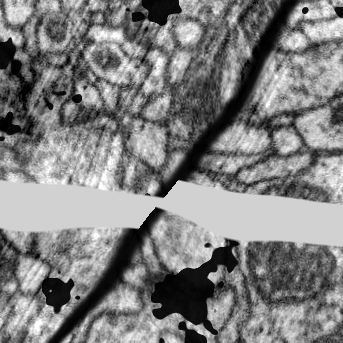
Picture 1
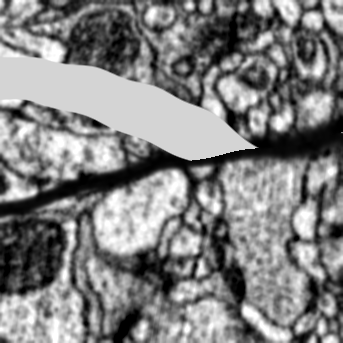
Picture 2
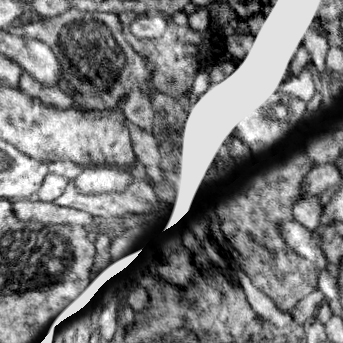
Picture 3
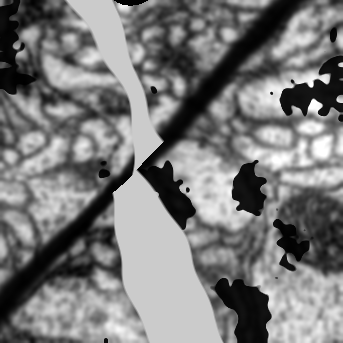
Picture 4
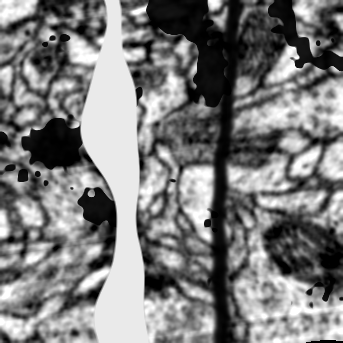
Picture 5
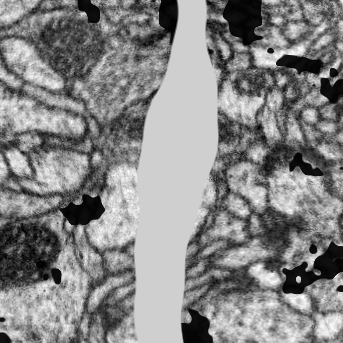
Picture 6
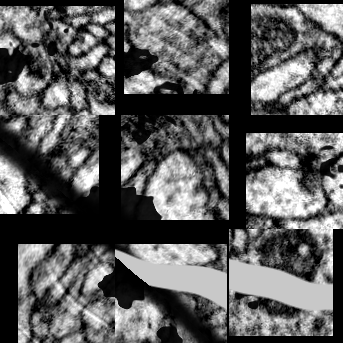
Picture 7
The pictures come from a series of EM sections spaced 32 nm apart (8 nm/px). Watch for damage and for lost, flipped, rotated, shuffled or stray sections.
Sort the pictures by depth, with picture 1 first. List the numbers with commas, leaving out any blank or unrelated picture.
1, 2, 3, 4, 5, 6, 7

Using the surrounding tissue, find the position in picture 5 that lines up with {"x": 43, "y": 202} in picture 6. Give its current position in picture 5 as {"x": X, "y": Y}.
{"x": 279, "y": 200}

